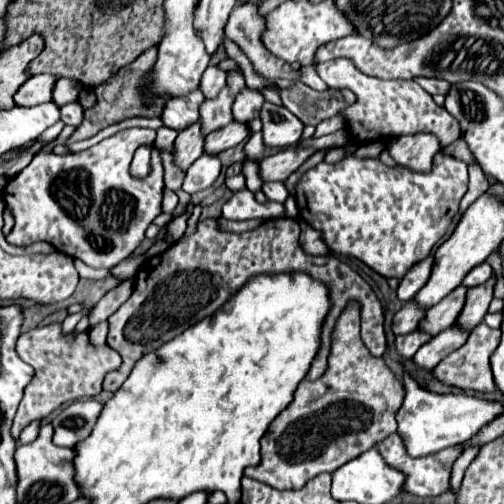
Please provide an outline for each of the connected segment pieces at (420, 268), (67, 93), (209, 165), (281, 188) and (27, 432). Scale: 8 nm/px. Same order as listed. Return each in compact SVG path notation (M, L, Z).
M432 255L424 261L420 261L418 265L414 265L402 279L400 279L400 287L398 287L398 299L400 301L410 301L414 299L414 295L428 283L430 279L430 271L432 271Z
M58 79L56 87L54 87L52 101L54 101L56 105L66 105L66 103L70 103L70 101L76 101L80 89L82 89L82 85L78 85L76 81L70 81L70 79Z
M204 153L186 171L182 189L194 195L200 189L208 189L218 179L218 175L220 175L220 159L216 155Z
M270 181L270 183L264 183L262 185L262 191L264 195L270 199L270 201L278 201L278 203L284 203L288 199L288 189L282 181Z
M33 421L20 434L19 441L21 444L27 444L34 441L39 433L40 421Z

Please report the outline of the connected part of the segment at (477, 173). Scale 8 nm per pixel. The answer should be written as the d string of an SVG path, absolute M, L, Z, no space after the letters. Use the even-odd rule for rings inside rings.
M469 165L469 182L468 182L468 190L465 193L466 197L462 198L459 205L459 212L464 213L468 207L480 197L483 193L485 193L490 184L484 177L484 173L479 165Z

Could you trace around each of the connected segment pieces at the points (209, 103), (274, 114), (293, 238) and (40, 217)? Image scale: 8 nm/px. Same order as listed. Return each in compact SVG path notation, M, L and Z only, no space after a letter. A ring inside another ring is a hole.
M228 73L228 85L218 93L218 97L214 99L206 99L200 105L200 119L202 119L202 131L204 133L212 133L224 125L228 125L234 117L232 117L232 103L234 97L238 95L238 91L244 85L244 77L242 73Z
M264 103L260 111L260 119L264 123L264 145L284 147L300 141L302 137L302 121L294 117L286 107L278 107L272 103Z
M280 217L268 219L260 223L252 231L230 233L218 227L218 219L198 221L196 231L182 241L168 247L168 251L156 255L142 271L134 277L134 291L130 299L108 317L110 333L108 345L122 355L122 367L118 371L110 371L102 383L106 391L118 391L120 385L130 375L130 369L142 355L156 351L166 341L184 333L188 327L198 323L200 319L218 311L252 275L258 273L284 273L284 271L306 271L310 277L330 285L332 309L324 321L322 331L322 347L306 375L306 379L316 381L326 373L332 331L350 301L360 303L360 335L364 345L374 357L382 357L386 349L384 337L384 315L378 297L372 287L346 263L338 261L332 255L306 255L298 243L300 227L296 219ZM168 253L168 259L166 259ZM188 257L188 259L186 259Z
M126 129L120 131L98 145L82 153L56 155L50 151L40 151L32 163L14 175L4 187L2 195L6 205L12 209L16 225L12 233L6 235L6 241L12 245L30 245L36 241L48 241L70 257L82 259L94 269L110 269L132 255L132 251L144 241L146 227L162 213L162 191L164 191L164 167L158 151L152 151L152 171L146 179L130 177L130 161L134 151L142 145L154 145L152 129Z

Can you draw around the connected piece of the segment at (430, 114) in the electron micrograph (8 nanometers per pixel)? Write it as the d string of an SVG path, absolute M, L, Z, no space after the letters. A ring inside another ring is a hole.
M334 59L316 65L318 75L328 83L330 89L352 89L358 97L358 101L342 111L342 115L348 121L350 137L364 145L382 137L400 137L400 135L412 135L412 133L432 133L440 139L440 145L446 147L454 143L460 137L460 125L458 121L444 109L438 107L430 93L426 93L420 85L414 81L400 81L400 79L376 79L368 77L364 73L358 73L354 65L350 65L348 59Z

